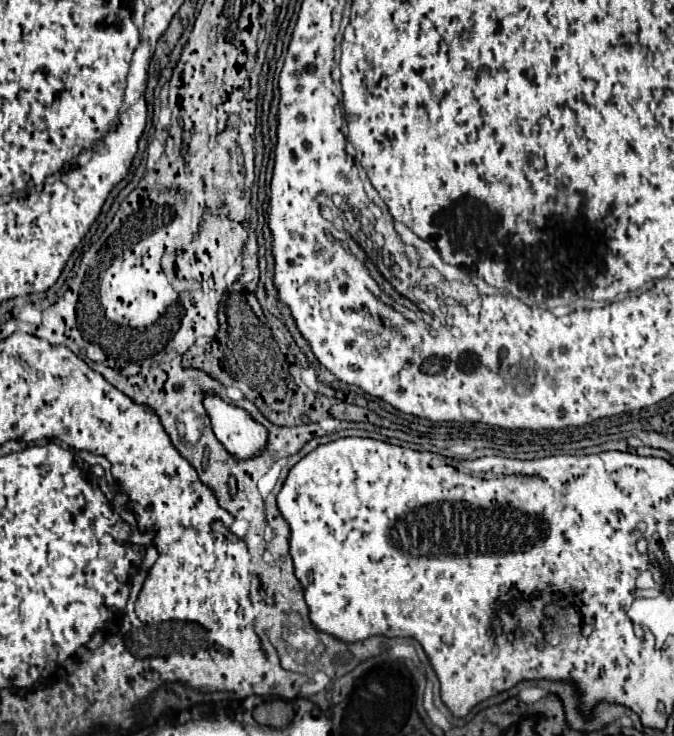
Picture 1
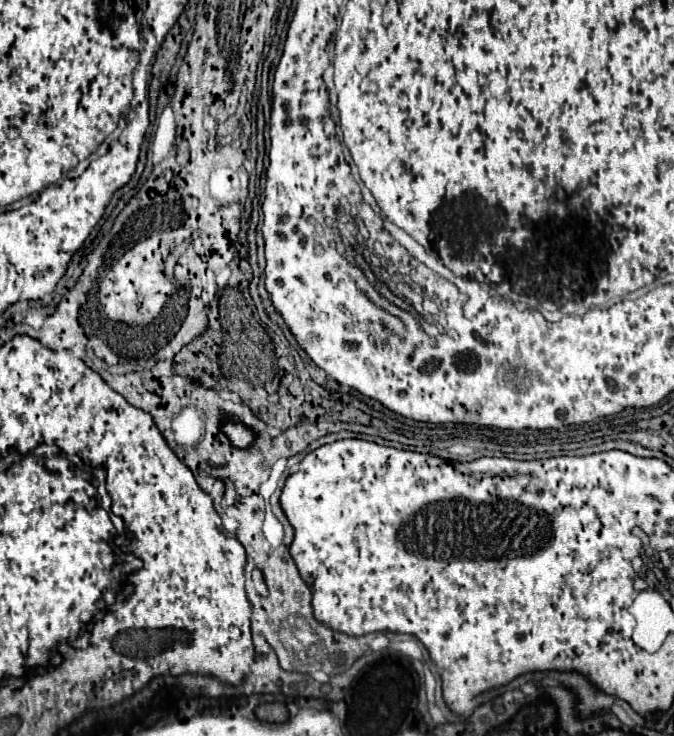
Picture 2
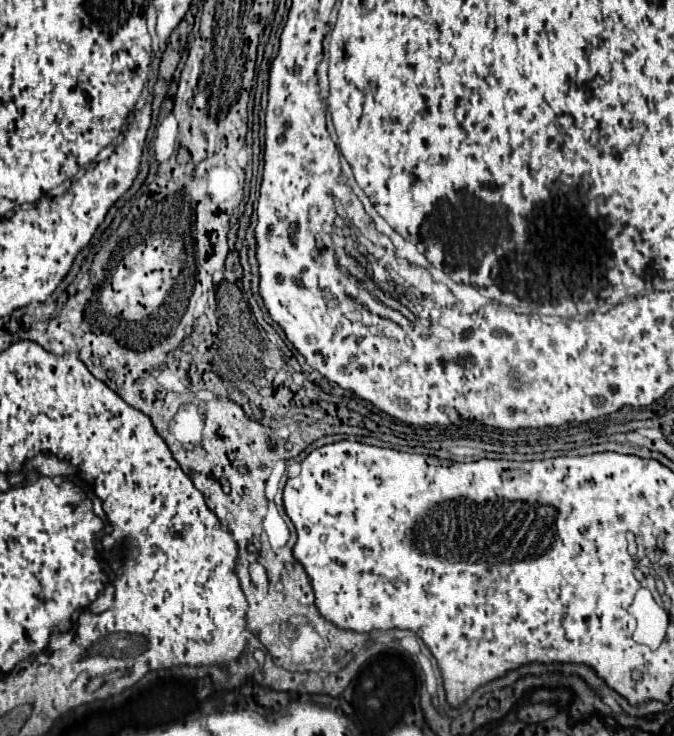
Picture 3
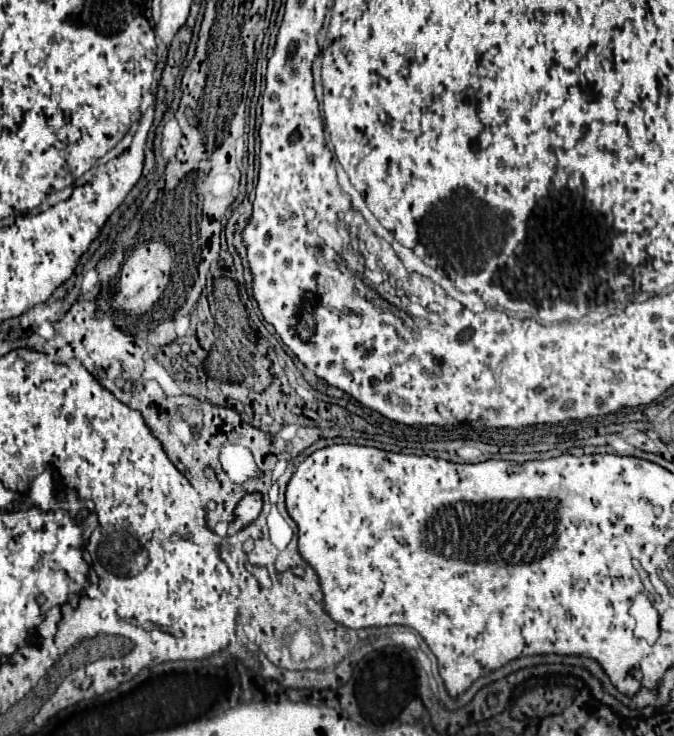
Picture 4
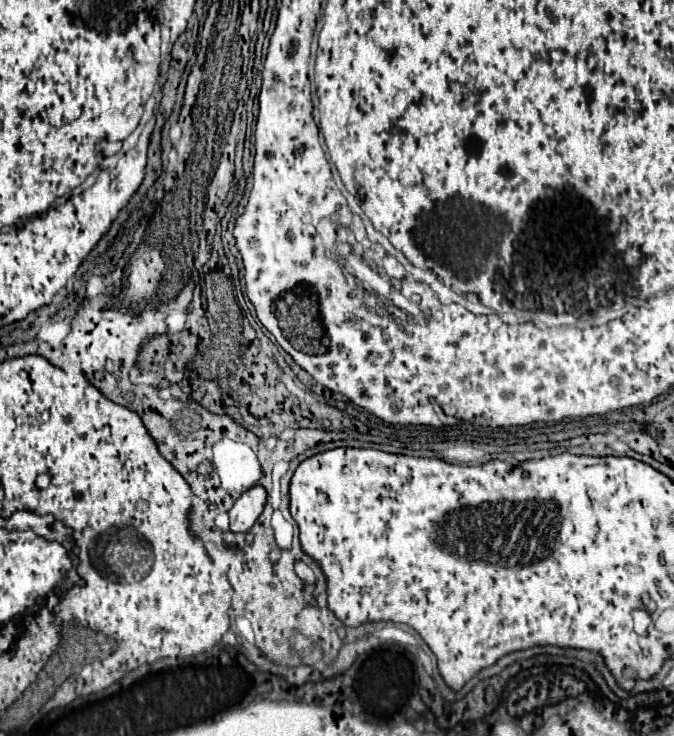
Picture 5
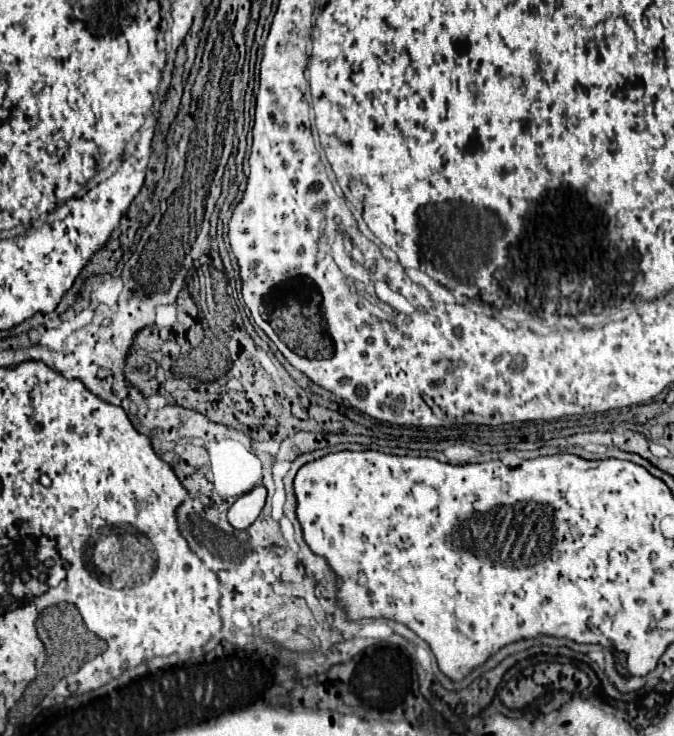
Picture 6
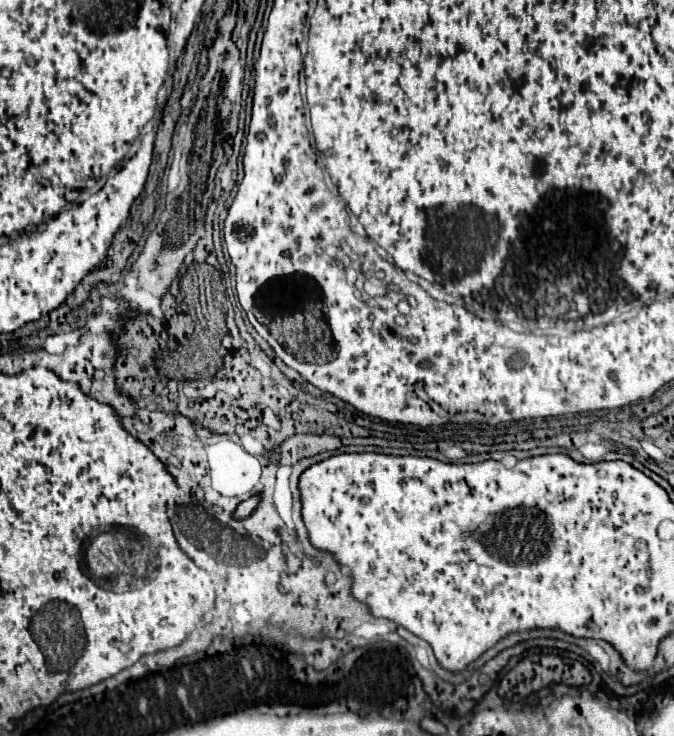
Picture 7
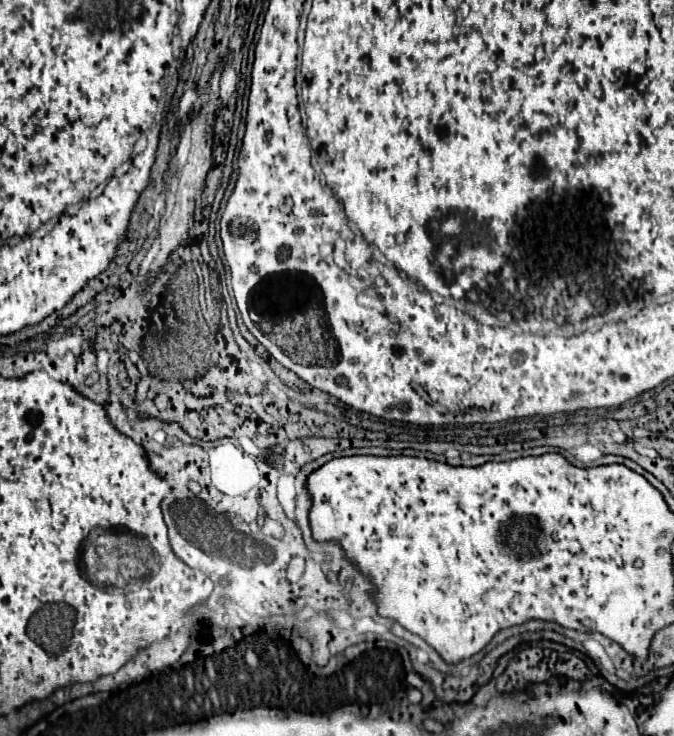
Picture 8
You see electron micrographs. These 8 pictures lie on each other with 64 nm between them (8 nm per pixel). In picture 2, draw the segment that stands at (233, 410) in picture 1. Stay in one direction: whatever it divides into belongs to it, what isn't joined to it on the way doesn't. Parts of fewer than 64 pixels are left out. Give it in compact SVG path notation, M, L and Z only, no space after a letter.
M226 420L222 424L222 432L230 438L232 446L236 446L236 448L246 448L254 440L254 432L250 428L246 428L244 424L240 424L240 422Z

